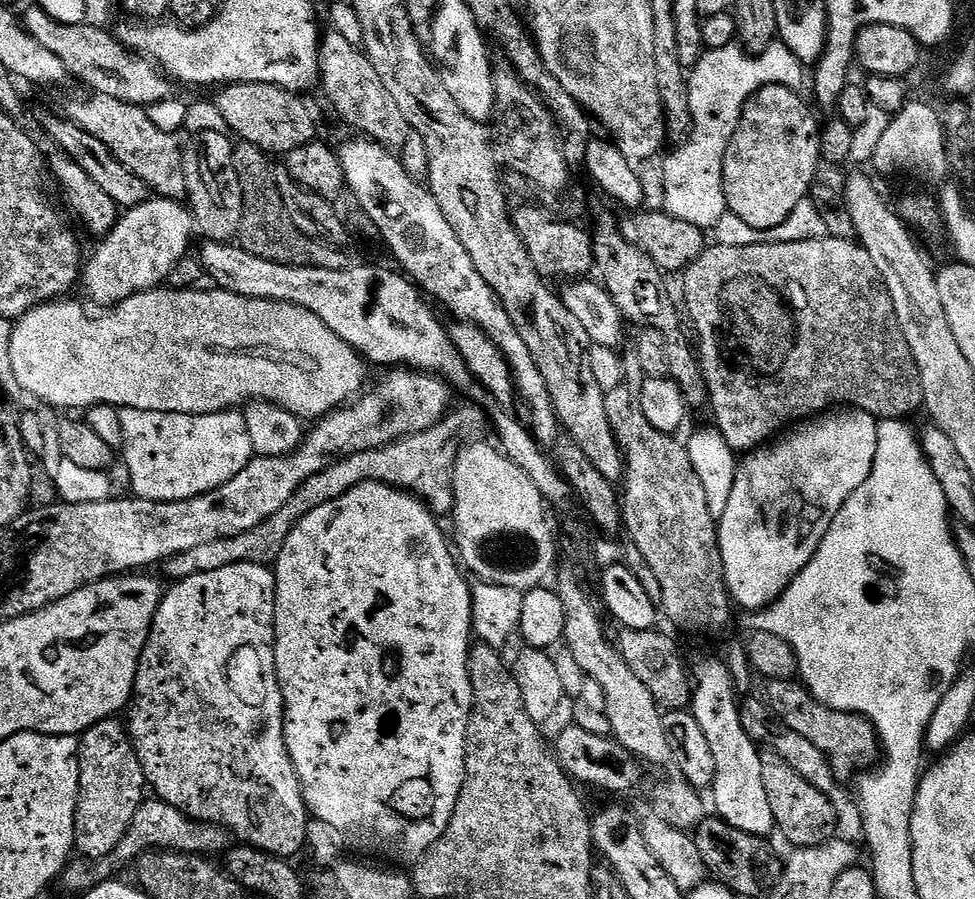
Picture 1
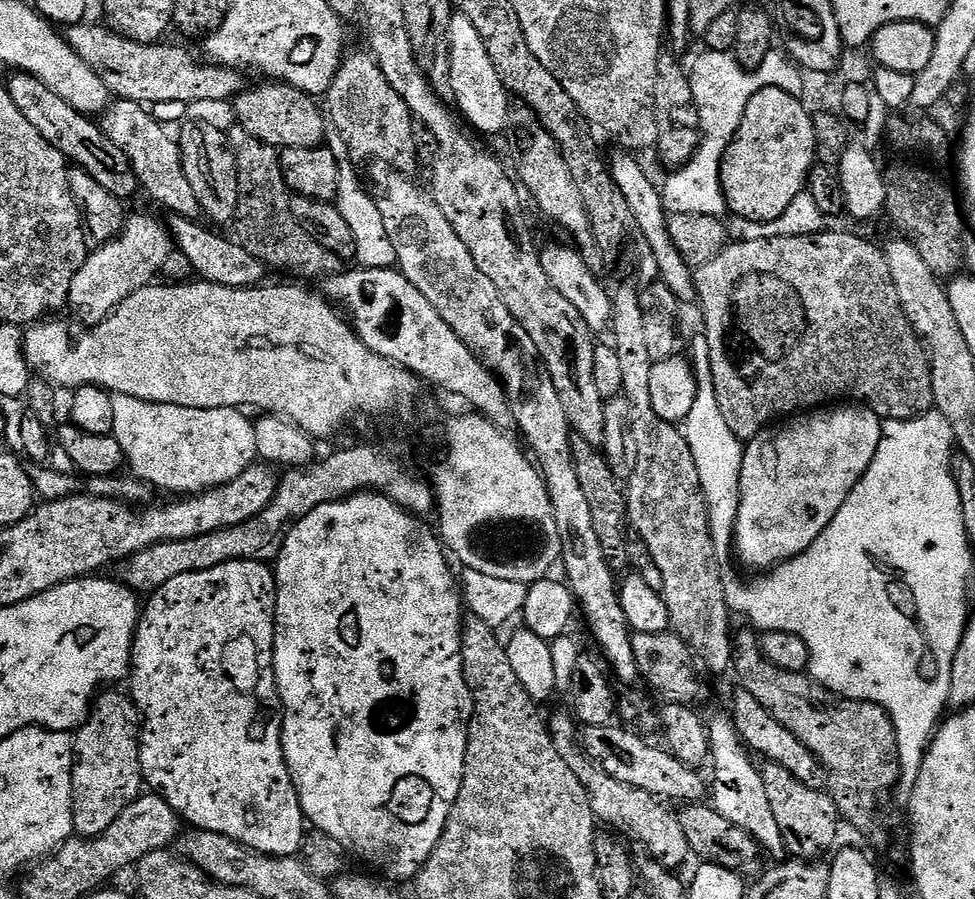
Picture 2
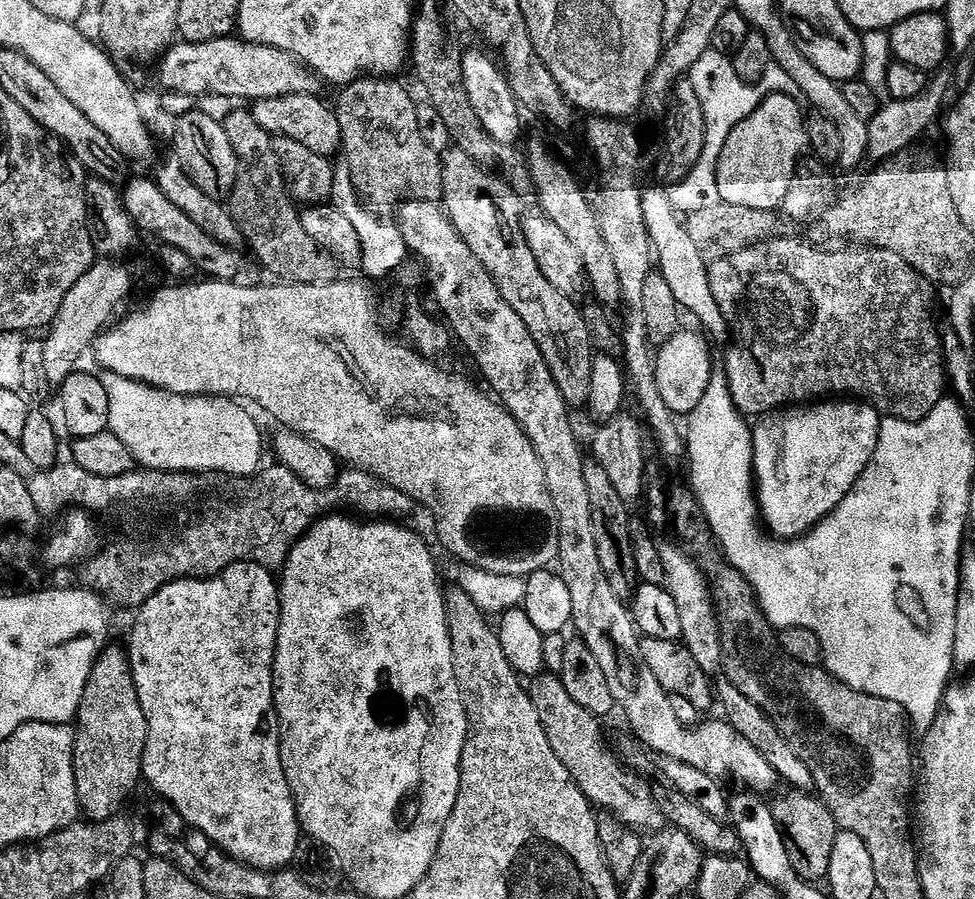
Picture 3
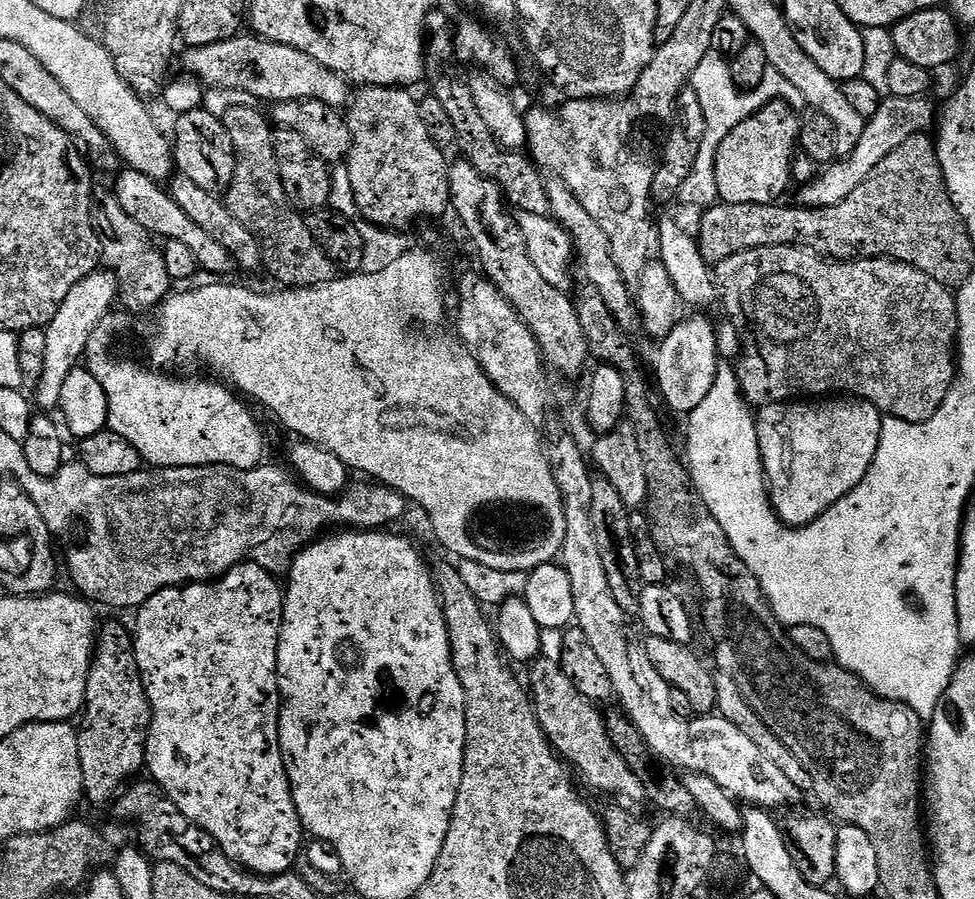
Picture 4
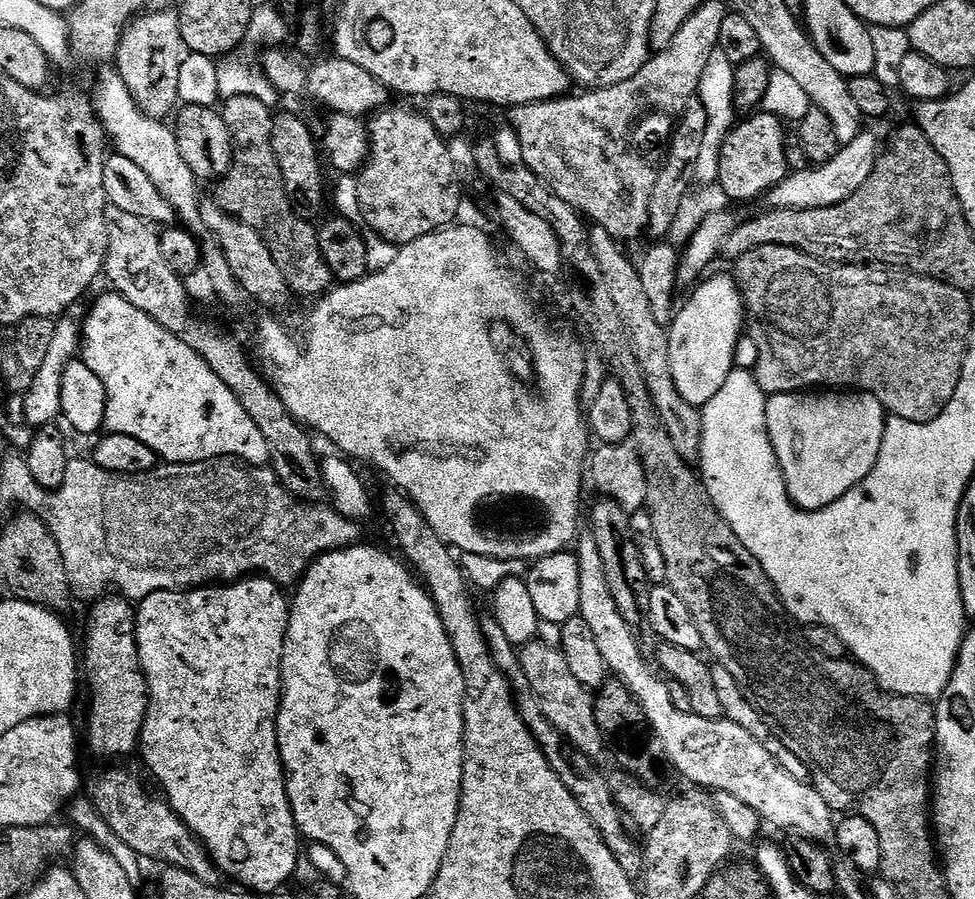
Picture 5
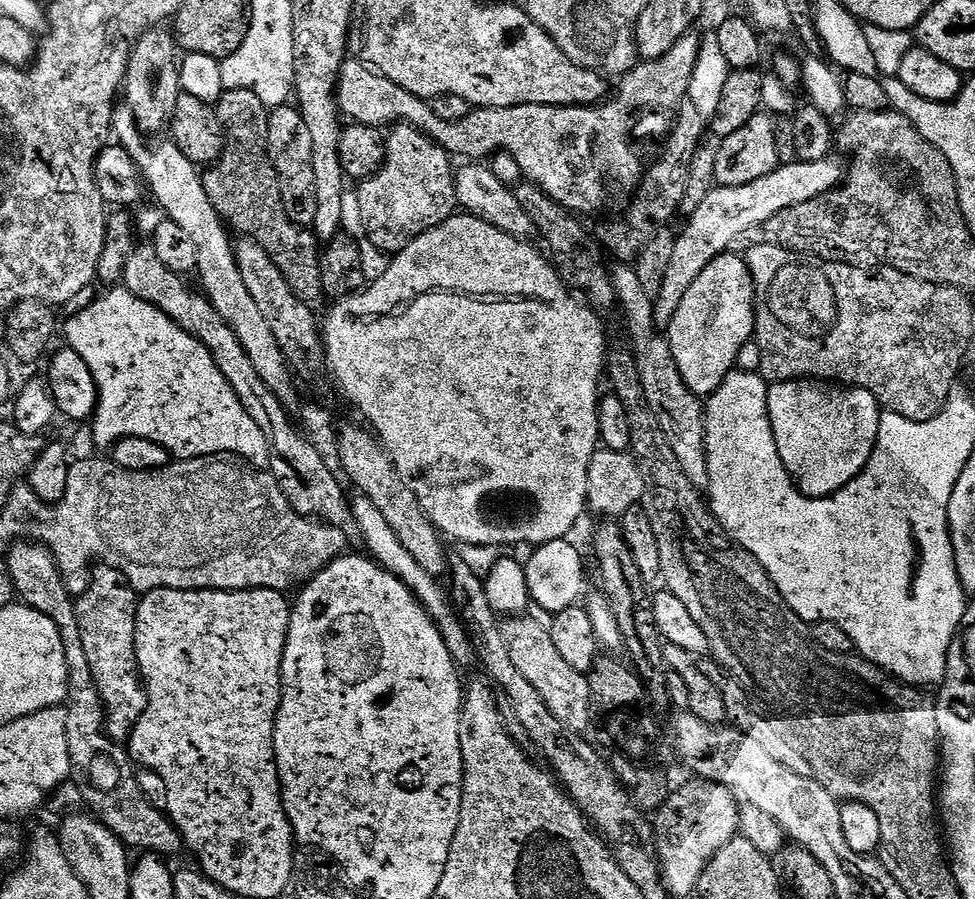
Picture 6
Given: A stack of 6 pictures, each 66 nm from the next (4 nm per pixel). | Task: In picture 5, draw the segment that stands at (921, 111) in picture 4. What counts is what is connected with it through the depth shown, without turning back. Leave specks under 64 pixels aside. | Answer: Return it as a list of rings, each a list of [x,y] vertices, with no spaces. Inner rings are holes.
[[[862,130],[854,142],[843,145],[834,154],[832,160],[824,164],[816,164],[807,168],[789,171],[778,186],[774,186],[766,194],[768,208],[789,208],[790,210],[810,210],[811,208],[829,208],[835,204],[846,202],[859,188],[864,185],[866,178],[876,165],[876,159],[882,151],[882,140],[868,130]]]

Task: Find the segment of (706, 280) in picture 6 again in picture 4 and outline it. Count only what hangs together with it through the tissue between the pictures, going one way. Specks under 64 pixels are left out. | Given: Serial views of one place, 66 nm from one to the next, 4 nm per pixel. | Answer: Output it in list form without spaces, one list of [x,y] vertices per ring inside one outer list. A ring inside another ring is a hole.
[[[696,316],[693,320],[681,319],[680,324],[674,326],[672,333],[659,341],[660,353],[656,356],[656,368],[660,371],[664,396],[674,411],[681,414],[690,413],[702,403],[706,394],[710,394],[710,386],[714,386],[718,367],[716,335],[713,322],[711,324],[710,321]]]

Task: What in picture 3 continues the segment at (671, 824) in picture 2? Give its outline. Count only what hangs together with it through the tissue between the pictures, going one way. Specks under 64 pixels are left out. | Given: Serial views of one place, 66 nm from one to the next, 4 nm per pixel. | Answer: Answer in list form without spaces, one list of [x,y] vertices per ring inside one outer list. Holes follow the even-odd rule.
[[[541,674],[535,677],[533,684],[536,685],[530,688],[532,701],[538,710],[538,718],[542,718],[546,738],[550,738],[550,747],[554,749],[554,754],[558,754],[558,762],[570,770],[584,797],[597,809],[611,813],[621,825],[637,834],[663,833],[666,821],[657,793],[652,793],[651,786],[642,777],[627,772],[617,758],[604,748],[598,717],[570,698],[559,675]]]

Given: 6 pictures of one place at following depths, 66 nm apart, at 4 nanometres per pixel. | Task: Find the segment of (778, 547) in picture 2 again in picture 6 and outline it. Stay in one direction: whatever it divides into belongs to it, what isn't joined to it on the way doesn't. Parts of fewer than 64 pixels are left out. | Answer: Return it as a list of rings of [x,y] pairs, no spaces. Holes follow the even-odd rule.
[[[815,379],[782,380],[768,390],[768,417],[786,470],[803,496],[833,496],[868,464],[878,438],[882,409],[870,394]]]

